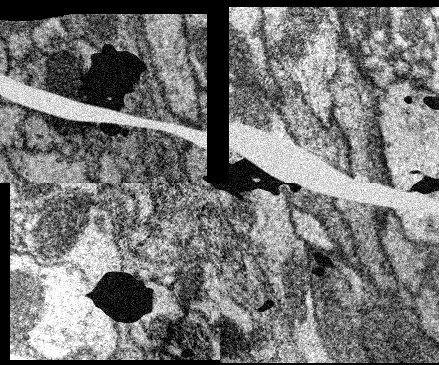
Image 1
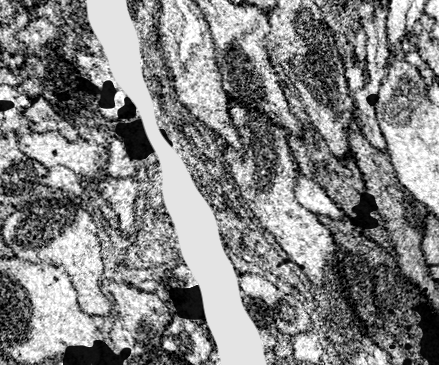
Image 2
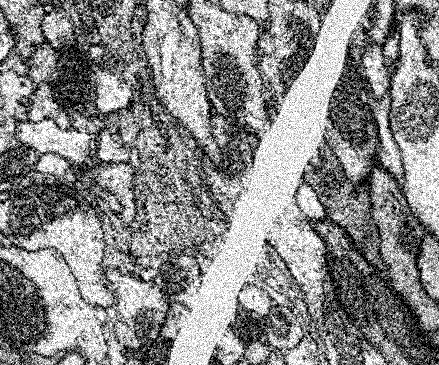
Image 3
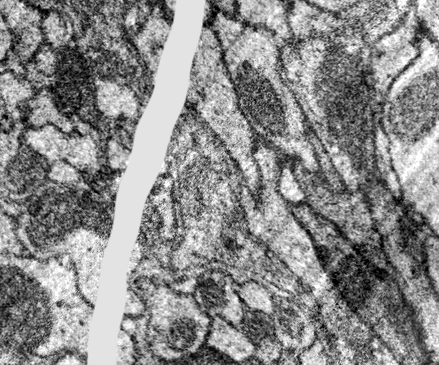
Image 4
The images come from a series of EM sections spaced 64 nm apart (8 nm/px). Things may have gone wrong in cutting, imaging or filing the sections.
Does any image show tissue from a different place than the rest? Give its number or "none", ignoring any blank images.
none

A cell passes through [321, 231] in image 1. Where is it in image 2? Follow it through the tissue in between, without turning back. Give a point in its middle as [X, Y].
[308, 194]

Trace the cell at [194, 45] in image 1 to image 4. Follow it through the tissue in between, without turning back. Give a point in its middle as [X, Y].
[252, 58]

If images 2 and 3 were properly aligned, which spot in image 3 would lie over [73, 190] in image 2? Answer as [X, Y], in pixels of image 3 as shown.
[63, 174]

